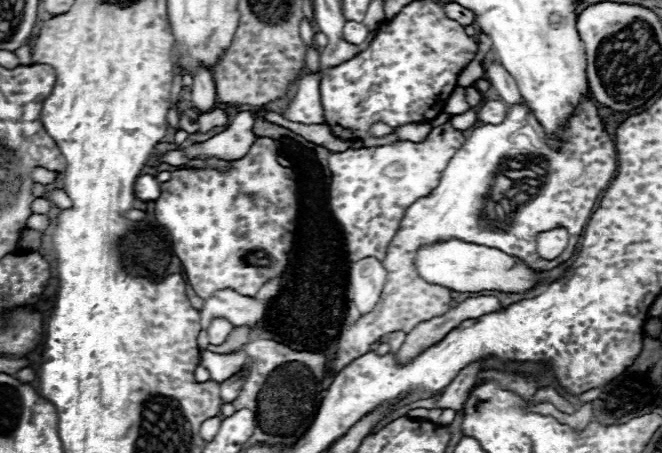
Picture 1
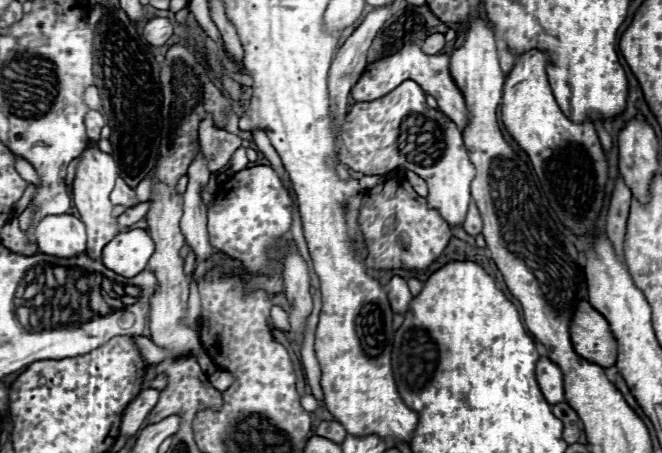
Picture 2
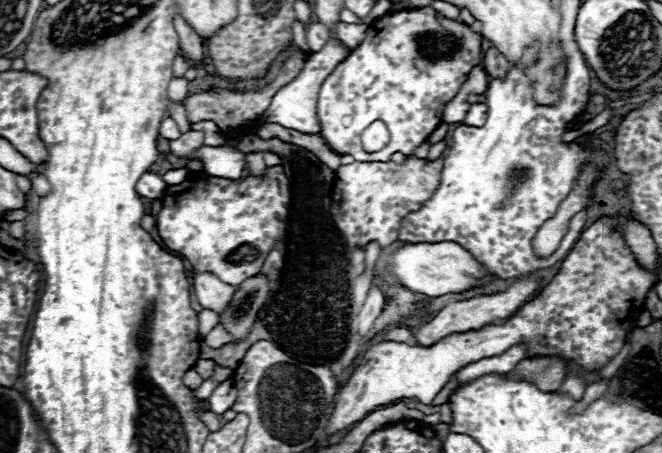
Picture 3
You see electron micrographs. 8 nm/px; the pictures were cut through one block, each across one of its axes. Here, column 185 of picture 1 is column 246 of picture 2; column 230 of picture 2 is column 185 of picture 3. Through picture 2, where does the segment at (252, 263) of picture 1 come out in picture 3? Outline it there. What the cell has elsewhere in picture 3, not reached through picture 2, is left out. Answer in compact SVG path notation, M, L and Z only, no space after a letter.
M268 166L264 170L262 178L260 176L252 176L252 174L248 174L246 178L240 178L240 180L224 180L224 178L216 178L216 176L188 176L182 184L166 188L166 192L162 196L162 210L156 214L156 226L158 226L158 234L160 234L162 242L170 250L180 252L192 264L194 272L210 272L210 274L218 276L224 284L240 286L248 276L260 274L260 270L264 266L264 260L270 254L270 250L284 240L284 236L286 236L286 220L288 220L288 206L290 206L290 182L288 182L288 176L286 176L282 166Z

